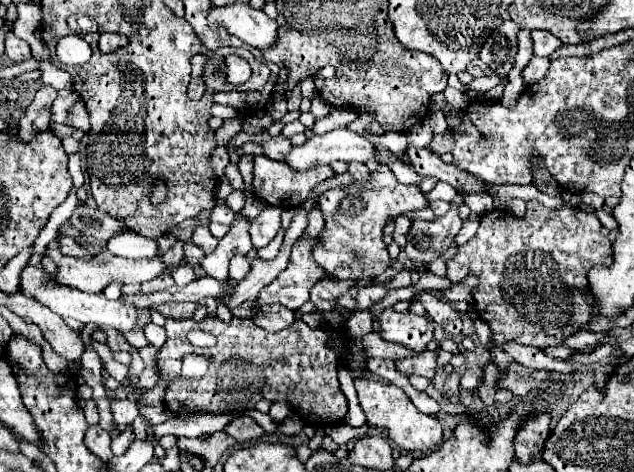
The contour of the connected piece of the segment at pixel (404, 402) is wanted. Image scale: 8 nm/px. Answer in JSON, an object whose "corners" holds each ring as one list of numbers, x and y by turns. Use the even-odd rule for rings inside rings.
{"corners":[[369,378,355,380,355,388,357,388,359,404,367,416,367,424,371,428,387,430,387,436,401,450,425,452,425,450,433,450,435,446,441,444,441,440,443,440,441,422,435,416,421,414,401,388,395,388,393,384,381,384,379,380,369,380]]}

